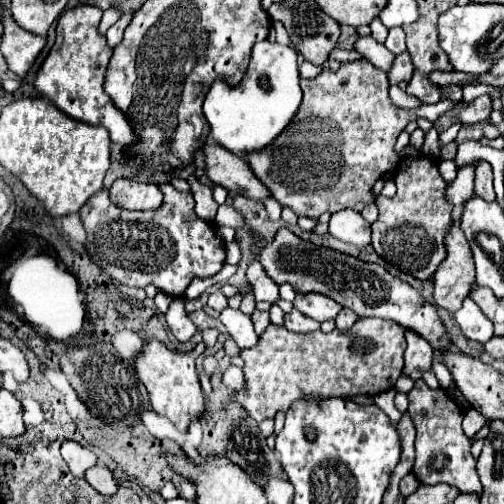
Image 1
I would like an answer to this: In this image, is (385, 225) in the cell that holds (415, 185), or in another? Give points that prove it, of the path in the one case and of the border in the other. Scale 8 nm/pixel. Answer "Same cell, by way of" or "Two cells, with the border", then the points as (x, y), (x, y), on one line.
Same cell, by way of (400, 205)

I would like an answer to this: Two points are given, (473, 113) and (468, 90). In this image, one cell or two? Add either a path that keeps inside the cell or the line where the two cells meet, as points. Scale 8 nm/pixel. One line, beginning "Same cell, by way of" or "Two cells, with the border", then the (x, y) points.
Two cells, with the border (462, 102), (469, 104), (470, 102), (475, 101), (477, 97), (480, 97), (484, 94), (490, 94), (493, 96)

